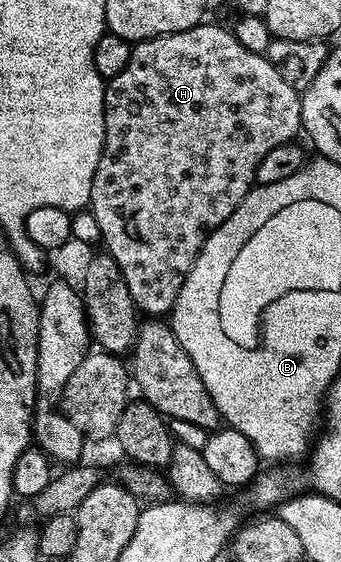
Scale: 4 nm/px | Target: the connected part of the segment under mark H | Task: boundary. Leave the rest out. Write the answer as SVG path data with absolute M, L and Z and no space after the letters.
M199 23L188 31L169 33L163 37L137 42L131 48L130 58L124 71L120 71L120 75L111 77L105 82L104 131L106 134L100 163L92 179L92 195L88 208L96 215L96 223L100 223L101 244L105 252L110 253L112 259L119 264L122 280L128 285L137 308L154 319L161 318L173 310L176 299L180 295L180 287L192 271L208 235L212 235L212 231L216 231L216 227L220 227L220 223L224 223L224 219L228 219L228 215L232 215L232 211L236 211L236 207L240 207L242 200L249 195L251 189L255 188L254 176L260 163L264 163L264 155L268 155L268 151L284 143L294 141L297 133L302 129L302 98L299 90L288 87L288 83L284 83L280 71L265 55L248 51L248 47L243 47L240 39L236 39L236 35L227 26L225 29L222 25L206 24Z

